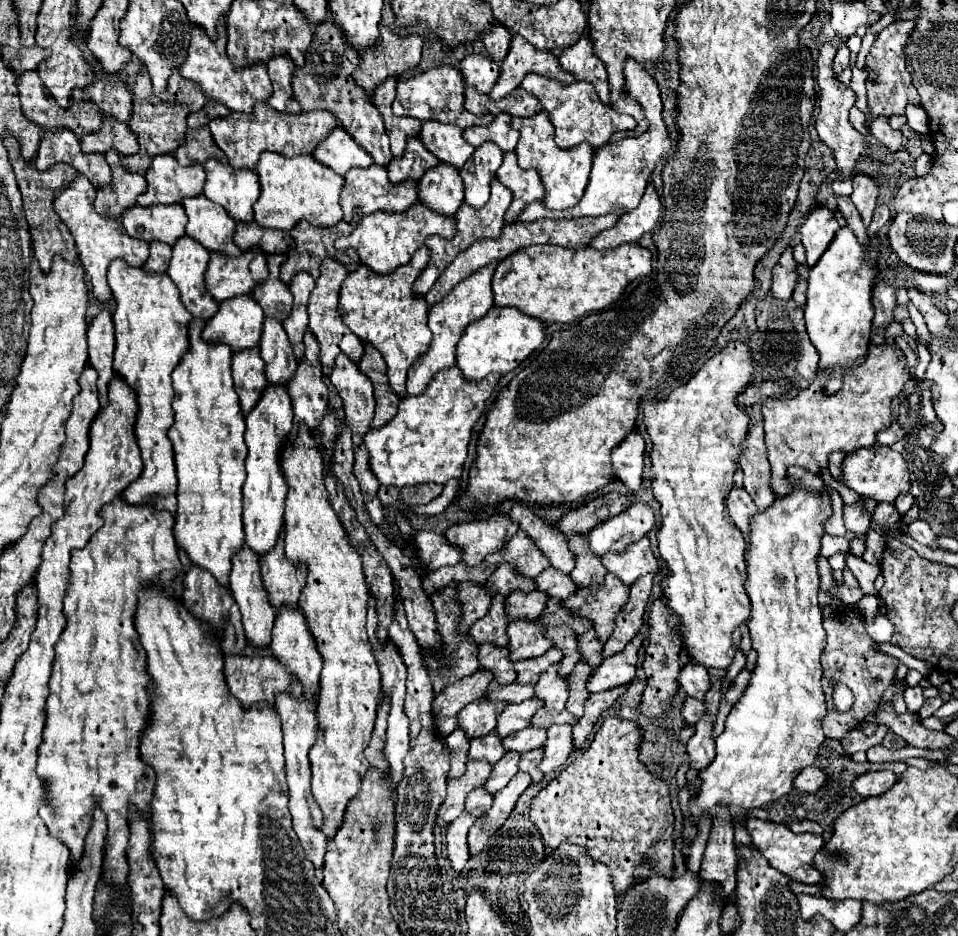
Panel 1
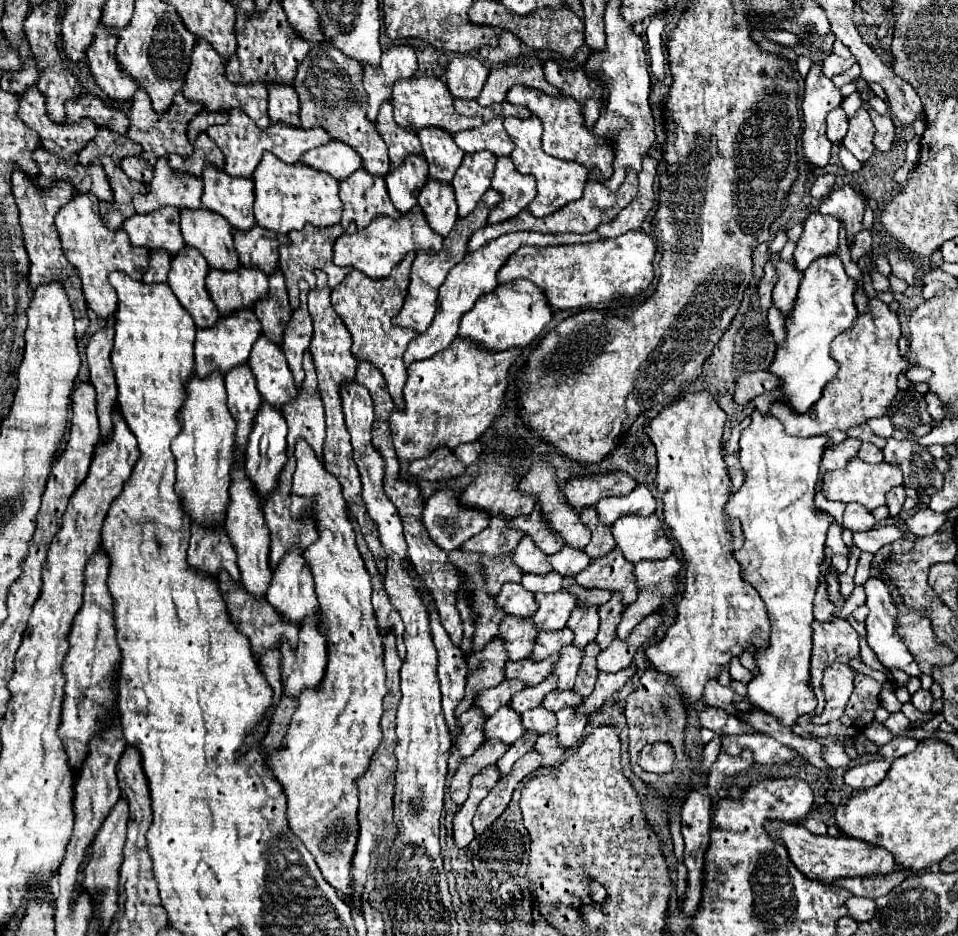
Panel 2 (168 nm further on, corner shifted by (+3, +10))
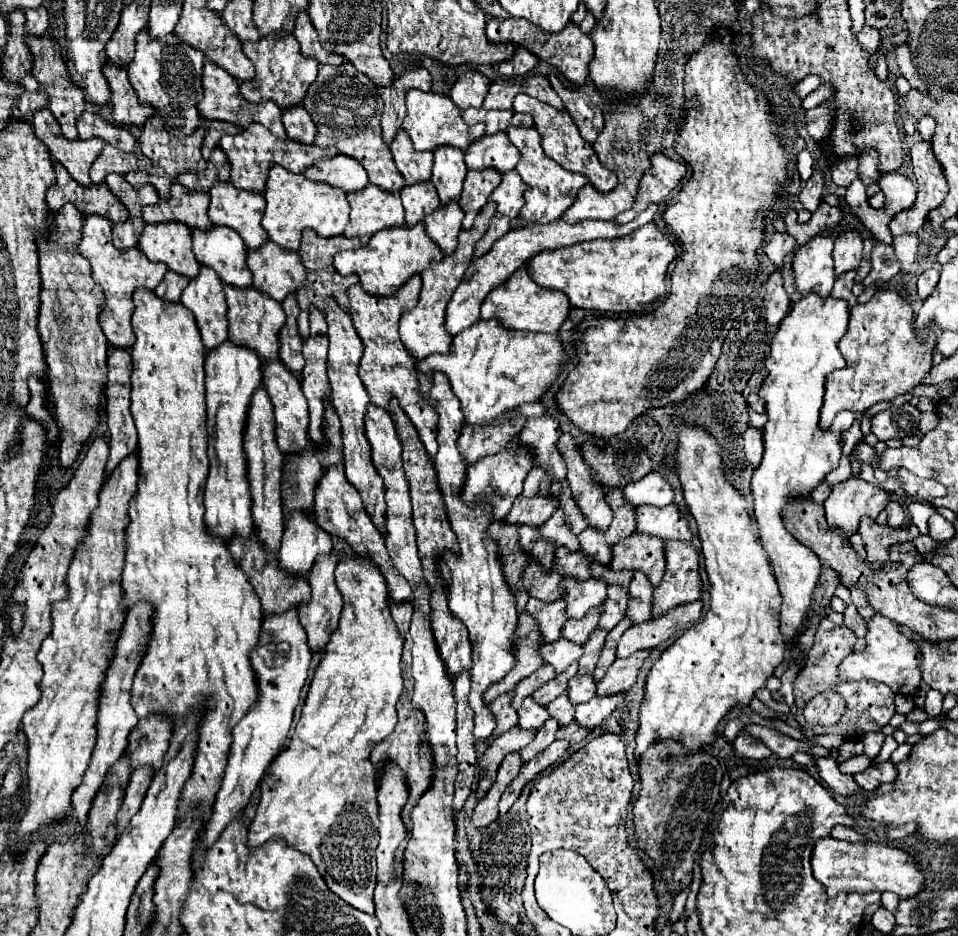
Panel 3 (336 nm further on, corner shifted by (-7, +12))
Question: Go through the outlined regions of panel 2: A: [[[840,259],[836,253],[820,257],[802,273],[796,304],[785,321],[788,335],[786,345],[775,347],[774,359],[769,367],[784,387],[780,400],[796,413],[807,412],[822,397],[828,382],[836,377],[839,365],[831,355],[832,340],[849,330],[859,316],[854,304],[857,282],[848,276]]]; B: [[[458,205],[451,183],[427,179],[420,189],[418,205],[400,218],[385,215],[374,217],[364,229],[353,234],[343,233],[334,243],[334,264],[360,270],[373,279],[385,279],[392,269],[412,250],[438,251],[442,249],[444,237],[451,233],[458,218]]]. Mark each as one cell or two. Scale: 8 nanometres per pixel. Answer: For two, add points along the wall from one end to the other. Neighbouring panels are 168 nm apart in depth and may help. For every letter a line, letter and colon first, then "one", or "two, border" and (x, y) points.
A: one
B: two, border (418, 204), (428, 223), (443, 237)

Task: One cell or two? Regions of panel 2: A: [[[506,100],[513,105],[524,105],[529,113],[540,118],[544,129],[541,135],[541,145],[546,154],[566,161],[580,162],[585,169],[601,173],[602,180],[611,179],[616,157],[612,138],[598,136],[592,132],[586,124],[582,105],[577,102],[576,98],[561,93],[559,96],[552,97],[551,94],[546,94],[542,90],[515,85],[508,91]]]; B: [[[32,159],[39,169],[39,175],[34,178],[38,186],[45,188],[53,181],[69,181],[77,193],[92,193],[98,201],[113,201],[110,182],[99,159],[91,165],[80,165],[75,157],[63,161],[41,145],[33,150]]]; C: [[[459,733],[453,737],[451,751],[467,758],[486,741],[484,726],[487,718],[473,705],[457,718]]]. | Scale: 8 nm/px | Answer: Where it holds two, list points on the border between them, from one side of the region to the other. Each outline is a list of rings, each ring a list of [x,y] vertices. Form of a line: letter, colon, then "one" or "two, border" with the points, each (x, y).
A: one
B: one
C: one

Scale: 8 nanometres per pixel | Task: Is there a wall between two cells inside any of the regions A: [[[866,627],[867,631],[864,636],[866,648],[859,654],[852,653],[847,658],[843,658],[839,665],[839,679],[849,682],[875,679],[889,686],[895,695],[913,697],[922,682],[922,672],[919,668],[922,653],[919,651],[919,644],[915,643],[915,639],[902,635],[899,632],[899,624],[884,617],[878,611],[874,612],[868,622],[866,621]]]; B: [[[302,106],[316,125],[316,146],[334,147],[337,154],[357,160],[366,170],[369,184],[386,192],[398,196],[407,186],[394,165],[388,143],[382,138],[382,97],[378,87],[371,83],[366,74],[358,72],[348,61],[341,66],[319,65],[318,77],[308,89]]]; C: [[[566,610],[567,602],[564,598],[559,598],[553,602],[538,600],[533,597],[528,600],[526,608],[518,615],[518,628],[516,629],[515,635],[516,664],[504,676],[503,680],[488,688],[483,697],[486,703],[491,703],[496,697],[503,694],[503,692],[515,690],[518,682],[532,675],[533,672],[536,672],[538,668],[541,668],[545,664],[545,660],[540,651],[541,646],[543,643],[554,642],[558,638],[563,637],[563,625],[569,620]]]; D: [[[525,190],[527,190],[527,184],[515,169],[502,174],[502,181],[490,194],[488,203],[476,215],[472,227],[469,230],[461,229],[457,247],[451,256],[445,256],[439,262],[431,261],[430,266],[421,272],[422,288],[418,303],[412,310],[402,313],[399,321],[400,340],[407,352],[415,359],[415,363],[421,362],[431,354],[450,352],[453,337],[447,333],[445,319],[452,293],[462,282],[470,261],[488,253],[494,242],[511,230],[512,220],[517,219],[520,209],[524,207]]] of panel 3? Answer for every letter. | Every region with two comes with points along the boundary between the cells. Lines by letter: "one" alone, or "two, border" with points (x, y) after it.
A: one
B: one
C: two, border (525, 609), (538, 625), (538, 634), (543, 642)
D: two, border (489, 201), (495, 206), (495, 211), (489, 219), (485, 231), (473, 247), (472, 259)

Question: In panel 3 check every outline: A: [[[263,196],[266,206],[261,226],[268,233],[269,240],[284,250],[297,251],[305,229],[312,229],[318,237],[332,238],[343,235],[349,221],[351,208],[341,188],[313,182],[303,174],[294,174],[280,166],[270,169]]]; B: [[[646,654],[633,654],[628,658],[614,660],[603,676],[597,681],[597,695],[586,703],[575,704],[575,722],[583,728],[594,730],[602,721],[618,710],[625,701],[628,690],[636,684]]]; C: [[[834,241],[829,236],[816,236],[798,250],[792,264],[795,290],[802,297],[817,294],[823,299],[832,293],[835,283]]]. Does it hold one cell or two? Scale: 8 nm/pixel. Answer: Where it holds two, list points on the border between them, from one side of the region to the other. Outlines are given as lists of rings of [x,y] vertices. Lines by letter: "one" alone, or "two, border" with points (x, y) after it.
A: one
B: two, border (624, 693), (610, 695), (597, 695)
C: one

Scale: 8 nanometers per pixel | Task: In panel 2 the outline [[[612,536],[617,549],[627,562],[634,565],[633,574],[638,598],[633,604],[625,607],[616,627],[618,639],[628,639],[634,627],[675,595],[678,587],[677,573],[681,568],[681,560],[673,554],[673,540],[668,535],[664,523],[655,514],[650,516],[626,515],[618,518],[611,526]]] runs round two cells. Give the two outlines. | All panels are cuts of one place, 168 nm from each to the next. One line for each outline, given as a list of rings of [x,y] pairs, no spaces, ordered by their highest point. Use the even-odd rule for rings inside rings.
[[[651,514],[650,516],[623,516],[612,524],[611,531],[617,549],[620,549],[626,561],[633,565],[641,561],[655,562],[664,560],[673,554],[674,542],[670,539],[664,523],[661,523],[655,514]]]
[[[674,555],[668,556],[664,560],[658,560],[655,562],[641,561],[637,562],[633,568],[634,580],[637,587],[638,598],[633,604],[625,607],[622,611],[621,619],[616,627],[616,637],[618,639],[628,639],[634,627],[644,618],[647,618],[650,614],[655,613],[659,607],[675,595],[675,591],[678,587],[677,573],[681,568],[681,560],[676,558]]]

